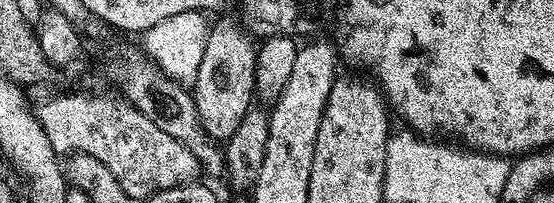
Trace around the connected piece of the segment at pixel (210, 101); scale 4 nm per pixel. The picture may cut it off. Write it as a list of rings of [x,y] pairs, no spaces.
[[[225,18],[222,22],[212,23],[205,41],[203,60],[199,60],[197,79],[191,84],[191,93],[201,126],[214,140],[229,139],[239,127],[244,114],[255,102],[253,85],[257,46],[253,35],[234,22]]]

